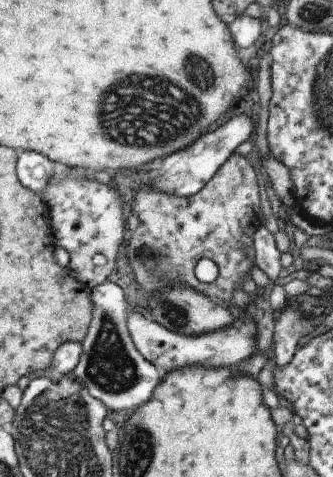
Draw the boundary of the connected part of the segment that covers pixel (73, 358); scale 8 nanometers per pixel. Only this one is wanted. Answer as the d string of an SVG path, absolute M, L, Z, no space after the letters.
M67 341L61 344L55 351L54 362L43 370L35 370L35 372L29 372L25 376L21 377L21 380L17 382L17 387L22 391L29 383L36 378L46 377L51 382L59 379L69 378L69 374L73 373L74 368L80 361L82 355L82 346L79 341Z

